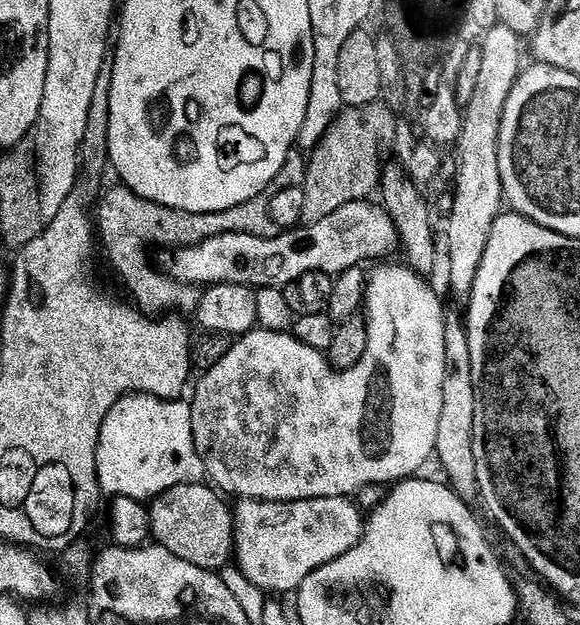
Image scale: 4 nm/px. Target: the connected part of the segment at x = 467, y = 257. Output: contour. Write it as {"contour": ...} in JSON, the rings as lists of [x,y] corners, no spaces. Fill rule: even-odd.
{"contour":[[[504,25],[493,26],[485,31],[480,47],[482,64],[480,80],[476,92],[465,103],[462,131],[456,143],[458,150],[458,176],[452,212],[446,230],[446,244],[450,266],[448,276],[453,292],[469,297],[474,289],[475,278],[487,250],[492,228],[504,208],[505,194],[500,180],[500,160],[498,159],[498,141],[500,124],[504,116],[504,104],[524,69],[522,62],[523,35],[512,32]]]}

